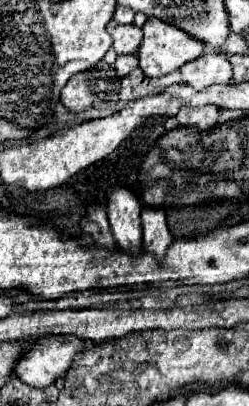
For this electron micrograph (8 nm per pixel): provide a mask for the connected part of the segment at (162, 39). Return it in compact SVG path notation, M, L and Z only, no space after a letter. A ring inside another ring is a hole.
M155 16L147 18L143 32L145 36L137 58L139 68L147 74L147 78L161 78L203 54L203 42L191 38L177 26L163 24Z

